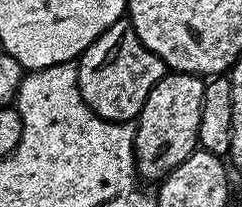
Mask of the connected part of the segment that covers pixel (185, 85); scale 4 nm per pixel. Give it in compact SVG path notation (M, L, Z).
M167 72L159 80L159 84L151 88L151 96L147 96L147 104L143 104L133 132L137 173L142 179L166 178L199 148L199 112L203 112L205 84L206 79L195 74Z

